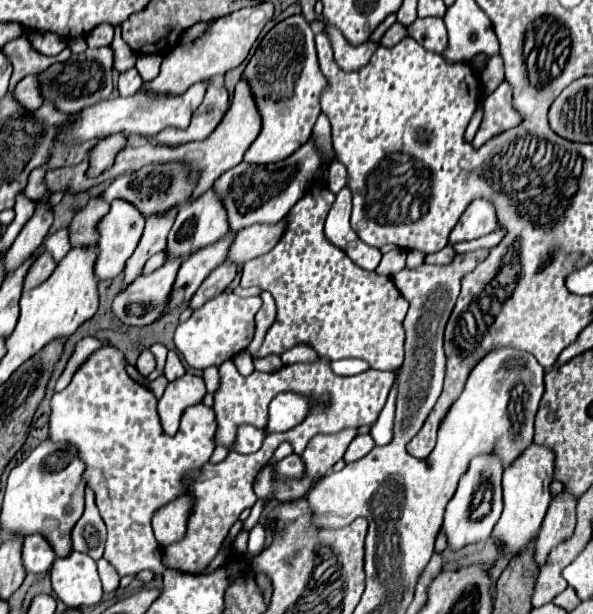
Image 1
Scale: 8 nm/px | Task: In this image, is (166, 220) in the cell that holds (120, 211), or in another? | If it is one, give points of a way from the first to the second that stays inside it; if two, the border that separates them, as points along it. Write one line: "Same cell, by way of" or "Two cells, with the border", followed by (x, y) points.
Two cells, with the border (123, 274), (127, 261), (131, 258), (131, 255), (133, 255), (133, 253), (137, 250), (137, 245), (141, 240), (142, 232), (145, 230), (146, 218)

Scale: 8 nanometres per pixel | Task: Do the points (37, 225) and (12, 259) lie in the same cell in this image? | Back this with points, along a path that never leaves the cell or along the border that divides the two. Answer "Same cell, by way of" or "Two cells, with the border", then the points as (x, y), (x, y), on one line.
Same cell, by way of (29, 243)

